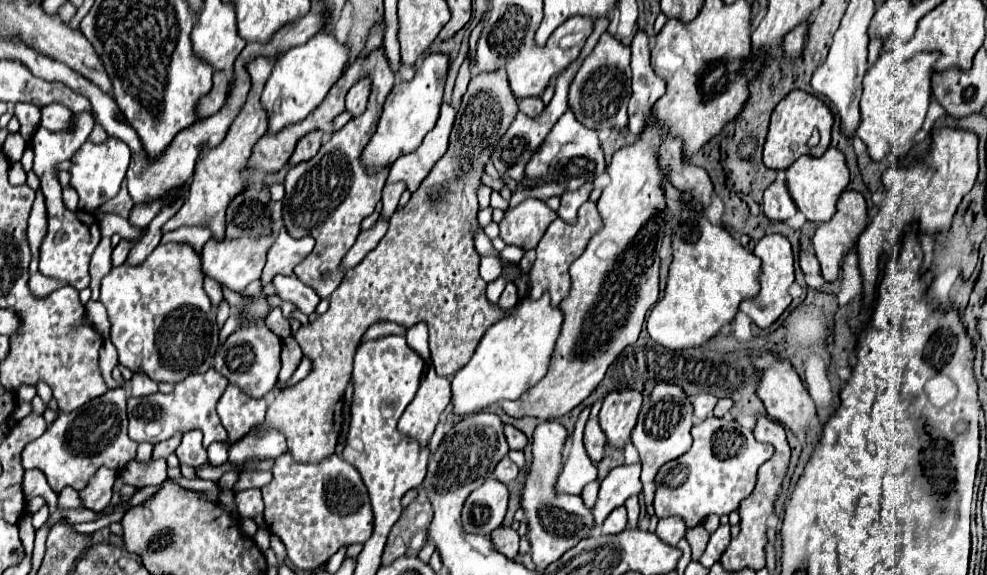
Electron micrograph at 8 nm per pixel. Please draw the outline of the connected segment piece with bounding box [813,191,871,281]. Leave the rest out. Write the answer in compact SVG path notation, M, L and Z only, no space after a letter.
M843 191L837 203L837 213L831 221L819 225L819 229L813 235L813 247L815 247L815 255L821 263L821 275L825 277L825 281L835 281L839 277L839 269L841 263L845 259L845 255L855 247L859 235L867 229L869 225L869 213L867 213L867 205L861 193L857 191Z

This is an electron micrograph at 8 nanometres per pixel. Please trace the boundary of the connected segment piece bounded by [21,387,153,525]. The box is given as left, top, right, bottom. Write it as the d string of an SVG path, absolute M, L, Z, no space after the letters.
M115 387L115 389L107 389L107 393L103 393L101 397L95 397L93 401L85 403L81 409L71 411L71 413L59 413L57 419L53 421L53 425L35 441L31 441L25 449L23 449L23 467L29 469L25 471L23 477L23 491L27 499L33 499L35 495L45 497L47 505L49 505L49 519L53 519L51 525L55 525L61 519L71 519L73 523L83 523L83 521L97 521L103 515L111 517L113 521L121 519L121 511L111 509L111 511L101 511L101 513L91 513L89 509L85 511L55 511L57 509L57 493L65 487L71 485L77 491L85 489L85 485L89 483L89 477L93 477L93 473L97 473L99 467L109 467L109 469L117 469L121 471L129 461L137 459L139 463L147 463L151 461L151 443L137 443L133 439L129 439L127 435L127 391L123 387Z

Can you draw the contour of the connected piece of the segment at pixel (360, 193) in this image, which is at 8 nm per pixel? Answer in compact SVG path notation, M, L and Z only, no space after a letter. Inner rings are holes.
M375 49L373 53L359 55L355 63L351 63L345 73L339 77L338 81L331 88L323 102L311 113L305 121L297 125L289 125L283 129L283 133L269 135L265 133L253 147L253 153L247 161L249 169L257 169L263 173L275 173L279 171L291 157L297 141L309 133L311 129L321 129L321 131L333 131L331 123L333 117L345 111L345 96L350 87L363 79L371 79L371 95L367 103L367 111L359 115L357 119L351 119L343 129L333 133L333 137L321 145L317 155L309 161L303 161L301 165L295 165L289 169L285 177L285 199L283 199L283 223L287 231L293 237L305 237L311 235L317 243L315 249L309 253L309 257L295 267L295 275L309 287L313 287L323 299L327 299L341 283L343 271L339 271L343 255L353 247L359 231L361 231L361 221L373 213L377 201L381 199L385 177L387 177L387 167L377 171L375 175L367 175L365 169L359 163L359 155L367 141L371 139L377 121L383 110L385 95L391 91L395 77L389 67L385 49ZM329 271L329 279L323 279L323 273Z

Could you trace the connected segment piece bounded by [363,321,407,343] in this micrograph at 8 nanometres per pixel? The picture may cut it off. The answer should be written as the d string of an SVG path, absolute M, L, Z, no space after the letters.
M379 321L375 323L365 335L363 335L363 343L371 341L371 339L379 339L379 337L387 337L387 335L405 335L405 327L397 325L397 323L389 323L389 321Z

